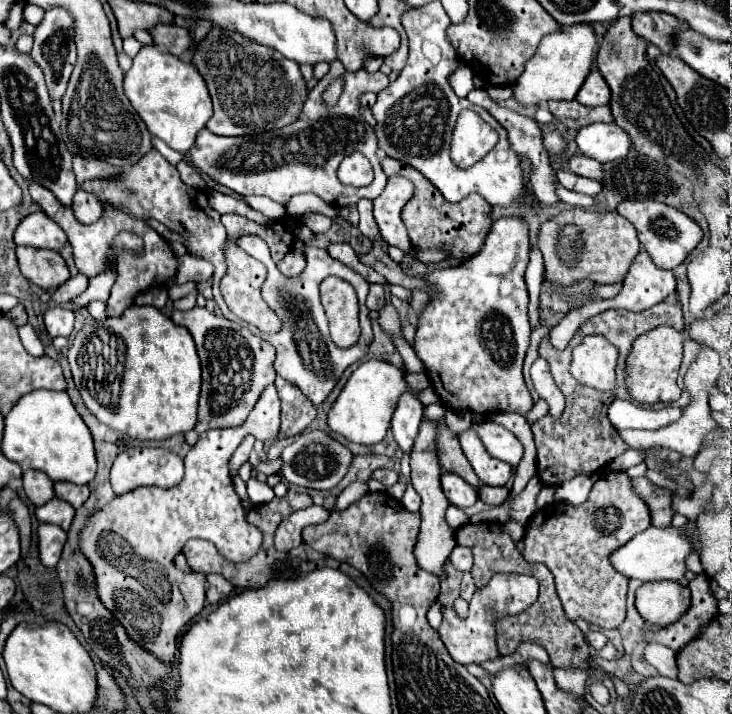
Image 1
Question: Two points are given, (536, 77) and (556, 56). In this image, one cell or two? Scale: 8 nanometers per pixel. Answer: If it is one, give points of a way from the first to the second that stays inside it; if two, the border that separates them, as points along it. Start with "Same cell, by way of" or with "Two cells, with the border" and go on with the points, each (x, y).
Same cell, by way of (547, 69)

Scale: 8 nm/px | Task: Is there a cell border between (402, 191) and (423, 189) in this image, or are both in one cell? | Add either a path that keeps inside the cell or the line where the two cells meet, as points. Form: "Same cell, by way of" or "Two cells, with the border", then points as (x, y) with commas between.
Two cells, with the border (389, 176), (404, 176), (413, 183), (412, 198), (407, 202), (407, 205), (404, 205), (401, 218), (406, 226), (408, 237), (414, 249)

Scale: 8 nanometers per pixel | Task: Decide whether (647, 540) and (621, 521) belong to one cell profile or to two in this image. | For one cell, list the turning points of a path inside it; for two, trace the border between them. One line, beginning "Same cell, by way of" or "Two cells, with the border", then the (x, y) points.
Two cells, with the border (612, 564), (612, 553), (620, 549), (621, 546), (626, 545), (638, 533), (645, 531), (651, 525)

